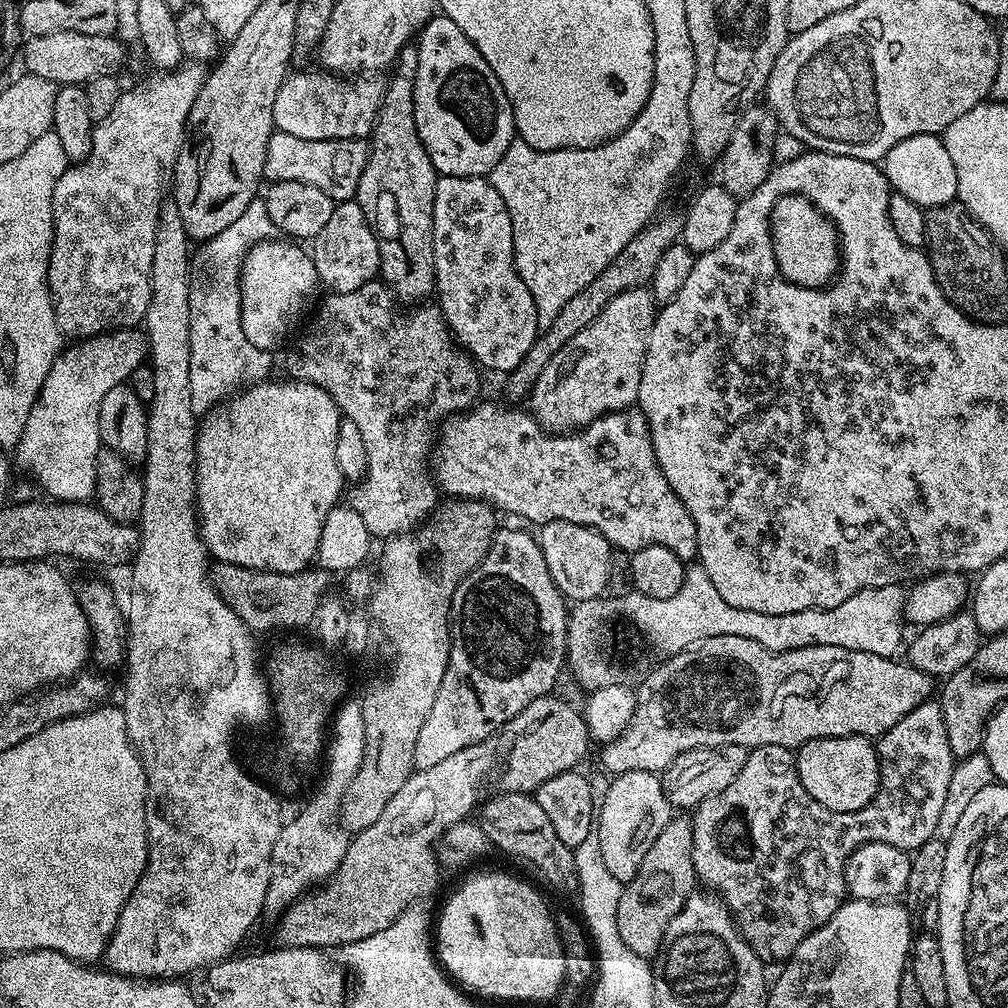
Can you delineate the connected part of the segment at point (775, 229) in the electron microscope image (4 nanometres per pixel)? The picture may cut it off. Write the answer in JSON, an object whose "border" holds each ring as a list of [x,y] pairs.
{"border":[[[793,194],[784,196],[772,207],[772,246],[774,258],[780,275],[791,284],[803,288],[823,288],[832,283],[839,273],[842,263],[842,241],[836,231],[836,225],[808,199],[807,196]]]}

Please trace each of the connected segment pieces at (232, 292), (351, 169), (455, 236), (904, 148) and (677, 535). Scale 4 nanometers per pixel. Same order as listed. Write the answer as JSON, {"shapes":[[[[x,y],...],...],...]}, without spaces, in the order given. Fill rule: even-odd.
{"shapes":[[[[257,198],[246,206],[242,213],[242,218],[238,222],[233,222],[222,234],[212,236],[203,241],[200,253],[195,253],[194,260],[204,267],[204,277],[197,279],[192,285],[190,294],[190,388],[196,388],[196,404],[213,404],[221,399],[229,391],[231,384],[236,384],[239,380],[243,382],[259,382],[269,375],[272,368],[271,351],[256,347],[254,342],[246,334],[242,334],[242,314],[240,313],[240,286],[238,283],[239,269],[242,263],[242,247],[240,248],[239,232],[244,232],[248,242],[259,242],[269,239],[273,235],[274,229],[270,218],[266,214],[266,206],[263,199]]],[[[276,130],[266,146],[264,175],[272,182],[285,180],[318,186],[318,190],[326,190],[332,200],[339,202],[355,197],[367,161],[368,144],[363,139],[307,141]]],[[[440,176],[437,179],[434,186],[432,245],[434,246],[434,270],[436,271],[434,292],[437,297],[440,295],[438,307],[440,313],[444,315],[444,321],[448,324],[453,337],[463,345],[467,355],[481,369],[489,368],[490,371],[501,372],[501,374],[513,372],[518,366],[518,362],[522,362],[522,358],[526,358],[526,354],[530,354],[530,346],[534,346],[536,337],[540,335],[542,330],[538,326],[538,310],[534,310],[534,298],[530,298],[530,290],[526,290],[526,282],[522,282],[514,262],[514,234],[512,233],[510,214],[506,210],[506,202],[502,202],[498,190],[494,190],[494,186],[487,178],[483,176]]],[[[930,132],[914,134],[898,142],[885,154],[882,167],[884,177],[888,179],[889,189],[898,194],[906,194],[910,202],[918,202],[922,209],[937,208],[943,204],[951,204],[957,199],[958,174],[954,170],[950,150],[946,150],[939,135]]],[[[473,407],[467,414],[453,414],[439,425],[438,439],[434,444],[434,479],[441,493],[449,492],[447,495],[452,498],[486,500],[501,513],[517,512],[522,519],[529,520],[533,526],[549,524],[555,520],[581,524],[602,534],[602,538],[606,538],[613,549],[621,552],[631,554],[646,546],[666,546],[666,550],[674,550],[674,554],[678,554],[678,558],[682,561],[692,562],[697,559],[698,530],[694,530],[694,518],[690,518],[690,510],[686,510],[686,506],[682,506],[682,498],[678,498],[678,494],[674,494],[674,490],[670,490],[670,482],[666,482],[666,474],[662,474],[662,470],[658,466],[658,458],[654,454],[654,446],[650,438],[650,426],[639,407],[623,408],[620,412],[611,412],[600,416],[594,422],[587,424],[585,428],[571,434],[549,434],[528,410],[519,412],[516,408],[480,407]]]]}

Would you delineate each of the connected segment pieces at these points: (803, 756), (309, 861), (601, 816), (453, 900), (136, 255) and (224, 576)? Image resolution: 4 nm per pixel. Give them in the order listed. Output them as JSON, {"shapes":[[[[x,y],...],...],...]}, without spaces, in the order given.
{"shapes":[[[[831,736],[812,739],[797,752],[796,769],[803,788],[826,809],[853,813],[875,798],[880,788],[880,757],[875,743],[866,736]]],[[[350,700],[341,703],[330,721],[330,735],[326,740],[326,763],[322,768],[324,777],[321,778],[316,793],[289,824],[287,821],[281,827],[274,842],[270,882],[264,898],[265,913],[283,914],[293,900],[300,899],[305,892],[311,892],[313,888],[327,882],[338,870],[342,858],[346,858],[350,836],[338,819],[340,801],[349,786],[356,783],[366,750],[366,722],[362,722],[360,700]]],[[[647,770],[622,772],[604,792],[604,801],[599,801],[594,816],[594,831],[598,834],[598,846],[602,846],[602,862],[621,884],[629,884],[638,874],[654,838],[662,834],[662,826],[672,821],[674,809],[664,793],[663,779]]],[[[480,872],[477,876],[470,877],[445,902],[444,909],[440,912],[440,921],[437,924],[435,921],[434,924],[434,948],[438,953],[438,960],[442,965],[443,971],[453,981],[459,982],[465,989],[473,988],[474,991],[481,992],[484,996],[493,996],[496,1000],[548,1000],[548,1002],[552,1002],[555,1001],[565,980],[567,958],[564,956],[563,946],[560,944],[557,921],[554,919],[553,914],[551,916],[548,913],[548,908],[544,905],[543,898],[526,881],[519,880],[516,876],[507,876],[504,872]]],[[[185,62],[170,72],[152,74],[144,84],[144,92],[136,88],[133,92],[121,91],[118,102],[114,102],[114,110],[105,120],[99,121],[92,130],[92,149],[90,154],[80,164],[72,164],[64,173],[62,178],[54,186],[54,198],[52,199],[52,253],[48,259],[48,290],[52,294],[52,305],[56,321],[61,333],[65,337],[87,338],[89,336],[100,336],[103,332],[114,332],[118,328],[134,328],[144,323],[146,306],[150,304],[150,266],[154,256],[154,238],[156,237],[156,225],[160,223],[160,187],[165,187],[166,170],[171,169],[176,163],[176,156],[180,153],[180,146],[184,142],[186,129],[188,127],[188,115],[190,106],[194,104],[194,98],[198,96],[198,90],[202,90],[206,68],[200,62]]],[[[216,562],[211,565],[210,579],[230,610],[237,612],[249,628],[263,634],[267,628],[308,628],[313,623],[326,592],[323,578],[312,571],[282,574]]]]}

